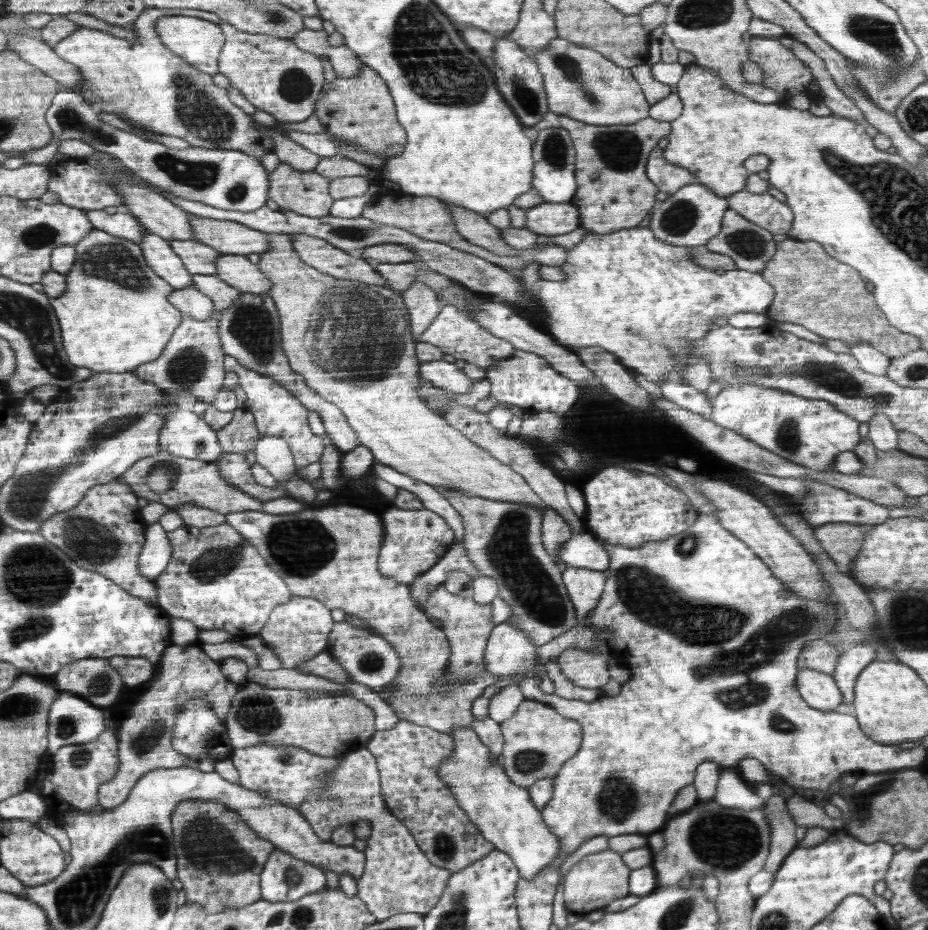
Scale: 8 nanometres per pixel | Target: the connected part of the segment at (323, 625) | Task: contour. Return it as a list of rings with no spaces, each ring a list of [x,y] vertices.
[[[293,594],[286,604],[272,610],[259,634],[266,647],[280,658],[284,668],[298,670],[296,666],[300,662],[316,656],[327,647],[328,637],[335,623],[330,612],[329,608],[315,598]]]

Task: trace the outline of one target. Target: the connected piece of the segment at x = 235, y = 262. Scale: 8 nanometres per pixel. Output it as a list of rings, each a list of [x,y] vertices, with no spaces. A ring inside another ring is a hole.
[[[221,255],[214,266],[217,266],[218,278],[241,292],[262,294],[273,288],[273,283],[247,256]]]

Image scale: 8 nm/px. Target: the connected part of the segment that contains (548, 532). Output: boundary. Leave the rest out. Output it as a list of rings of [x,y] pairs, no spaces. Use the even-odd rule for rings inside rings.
[[[554,509],[543,512],[542,542],[549,555],[553,556],[555,563],[566,568],[559,562],[559,548],[573,535],[571,524]]]

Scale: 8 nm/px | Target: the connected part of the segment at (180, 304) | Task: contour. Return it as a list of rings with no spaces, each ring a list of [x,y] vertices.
[[[194,286],[175,288],[173,294],[170,294],[169,301],[184,316],[190,318],[206,320],[216,313],[212,299]]]

